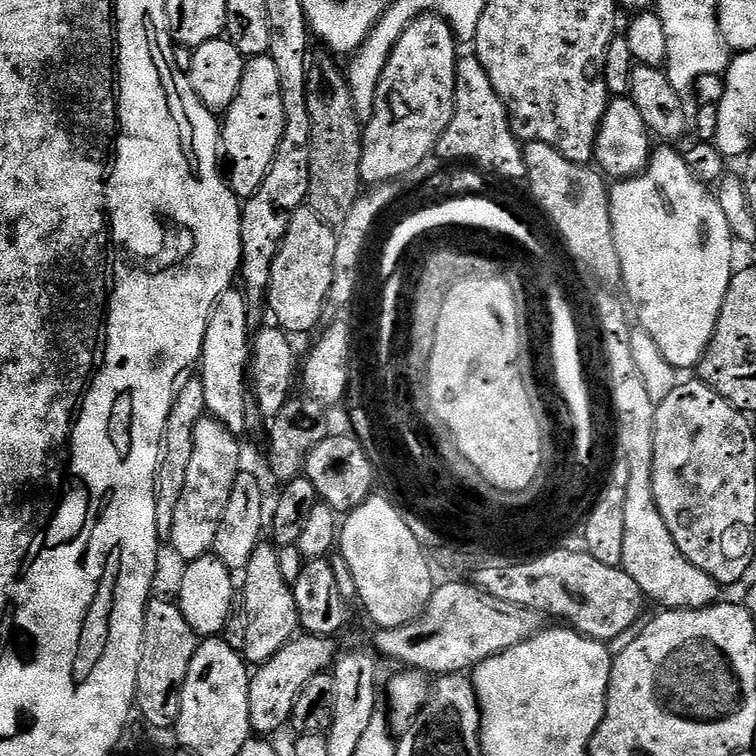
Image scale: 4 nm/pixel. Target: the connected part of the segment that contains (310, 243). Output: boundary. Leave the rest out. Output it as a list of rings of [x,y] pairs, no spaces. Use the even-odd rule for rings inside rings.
[[[305,206],[293,212],[288,220],[288,230],[270,274],[266,308],[272,311],[277,325],[289,334],[312,332],[321,327],[320,319],[328,304],[328,295],[336,273],[337,229],[327,224],[317,212]]]

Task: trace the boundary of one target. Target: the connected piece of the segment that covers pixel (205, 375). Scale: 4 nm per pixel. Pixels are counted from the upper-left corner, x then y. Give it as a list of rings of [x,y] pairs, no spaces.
[[[239,287],[226,289],[212,307],[210,322],[198,365],[198,379],[206,394],[207,415],[230,431],[240,434],[248,428],[246,406],[250,402],[250,340],[247,295]]]

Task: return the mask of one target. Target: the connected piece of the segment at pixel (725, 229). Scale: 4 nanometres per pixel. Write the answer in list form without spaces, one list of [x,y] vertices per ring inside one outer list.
[[[657,147],[640,175],[611,185],[610,214],[618,246],[622,285],[628,291],[627,299],[632,299],[640,307],[634,312],[635,319],[637,316],[639,327],[658,342],[662,358],[666,358],[666,362],[677,370],[684,370],[695,369],[699,365],[708,343],[712,341],[722,302],[732,281],[734,237],[717,200],[717,193],[701,181],[692,172],[685,157],[672,148],[675,147]]]

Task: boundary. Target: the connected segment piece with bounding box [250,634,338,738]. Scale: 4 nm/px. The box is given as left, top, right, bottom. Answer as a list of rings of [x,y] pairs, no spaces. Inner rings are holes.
[[[307,634],[297,635],[291,640],[274,658],[270,658],[262,665],[259,665],[250,676],[250,722],[252,731],[257,737],[271,737],[271,732],[276,732],[280,727],[287,725],[292,719],[294,702],[298,694],[305,686],[321,675],[324,668],[337,659],[335,639],[327,636],[310,636]]]

